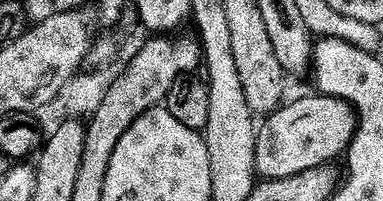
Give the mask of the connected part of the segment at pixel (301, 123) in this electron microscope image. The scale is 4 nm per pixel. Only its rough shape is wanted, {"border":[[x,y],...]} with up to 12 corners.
{"border":[[341,98],[289,100],[263,118],[256,171],[331,166],[355,137]]}

